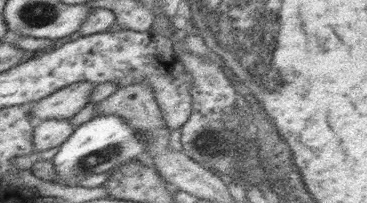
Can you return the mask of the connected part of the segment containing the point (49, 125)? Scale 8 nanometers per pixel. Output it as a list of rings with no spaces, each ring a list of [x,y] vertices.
[[[47,119],[37,122],[34,130],[35,152],[45,152],[55,146],[60,146],[73,134],[76,126],[71,119]]]

